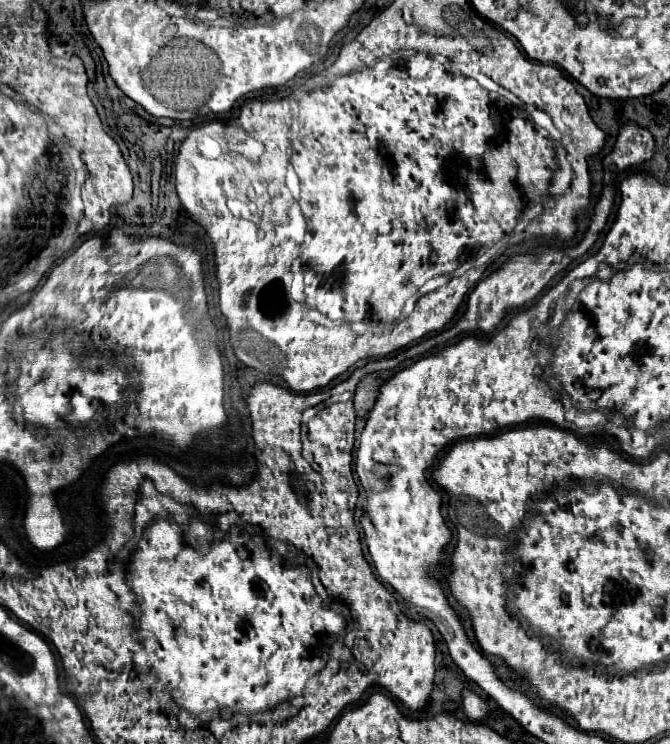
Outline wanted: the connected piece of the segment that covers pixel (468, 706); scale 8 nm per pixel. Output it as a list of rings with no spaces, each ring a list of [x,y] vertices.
[[[471,690],[463,692],[463,710],[465,710],[467,718],[473,722],[481,722],[481,718],[485,714],[489,714],[489,706]]]

